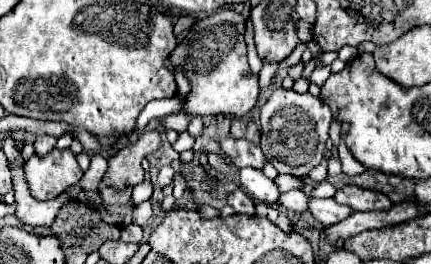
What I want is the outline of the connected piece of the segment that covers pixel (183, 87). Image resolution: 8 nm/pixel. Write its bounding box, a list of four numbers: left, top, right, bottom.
[174,70,190,98]

